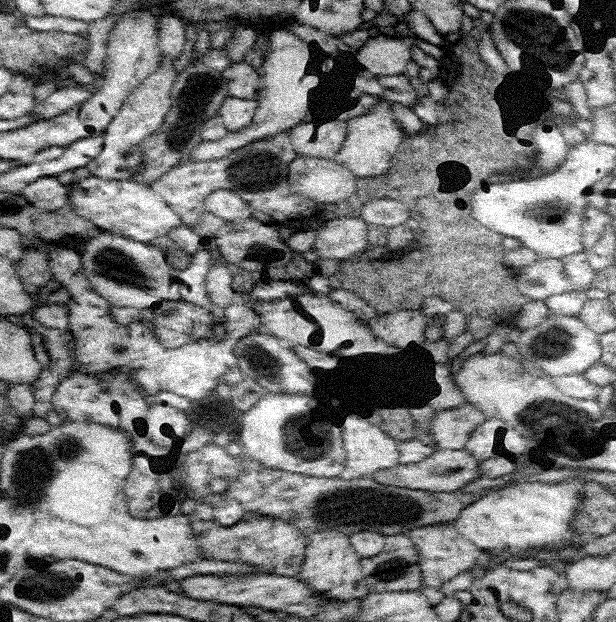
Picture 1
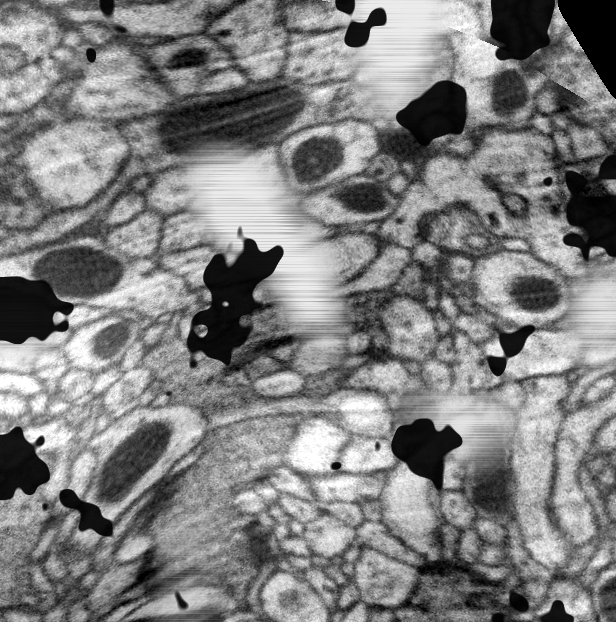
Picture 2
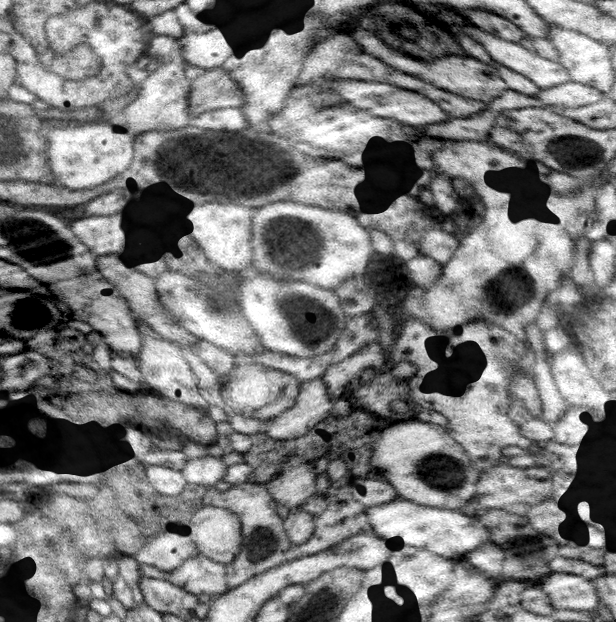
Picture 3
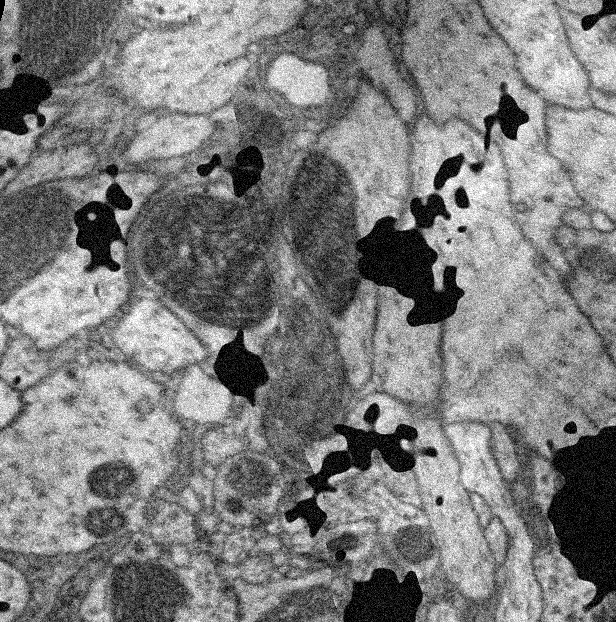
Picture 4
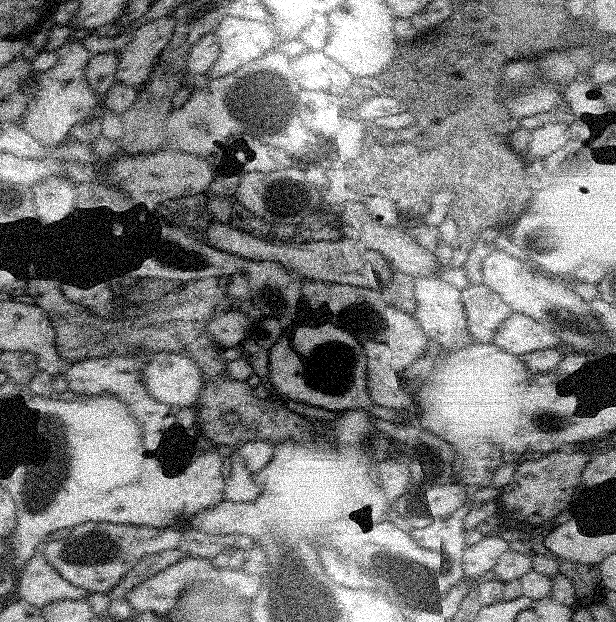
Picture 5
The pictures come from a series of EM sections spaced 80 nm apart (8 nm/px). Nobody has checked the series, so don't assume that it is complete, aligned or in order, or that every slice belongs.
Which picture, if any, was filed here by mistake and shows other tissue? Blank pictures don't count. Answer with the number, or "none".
4

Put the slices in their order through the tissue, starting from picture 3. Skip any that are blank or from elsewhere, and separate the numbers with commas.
3, 2, 1, 5

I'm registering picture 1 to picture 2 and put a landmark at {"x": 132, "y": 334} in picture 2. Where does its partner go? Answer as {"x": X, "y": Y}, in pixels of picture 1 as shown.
{"x": 527, "y": 337}

